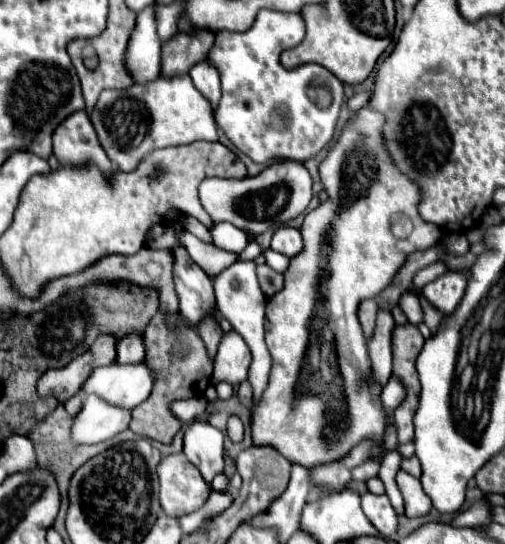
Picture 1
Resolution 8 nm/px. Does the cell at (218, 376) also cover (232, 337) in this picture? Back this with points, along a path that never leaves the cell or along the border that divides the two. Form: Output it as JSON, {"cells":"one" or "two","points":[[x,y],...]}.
{"cells":"one","points":[[221,357]]}

